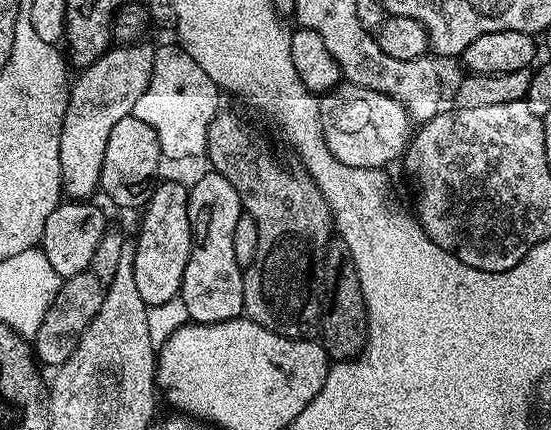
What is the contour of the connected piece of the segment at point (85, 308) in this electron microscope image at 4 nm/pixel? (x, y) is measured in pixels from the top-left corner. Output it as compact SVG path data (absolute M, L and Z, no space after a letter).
M112 228L105 229L97 250L94 250L92 270L80 271L61 281L58 294L54 296L36 335L32 338L33 353L41 365L45 367L48 365L50 368L60 367L73 353L81 335L88 328L89 322L93 320L94 314L101 309L102 299L105 297L102 293L102 284L106 280L114 280L117 277L118 261L122 256L122 246L125 242L126 236L123 236L120 231L112 230Z

